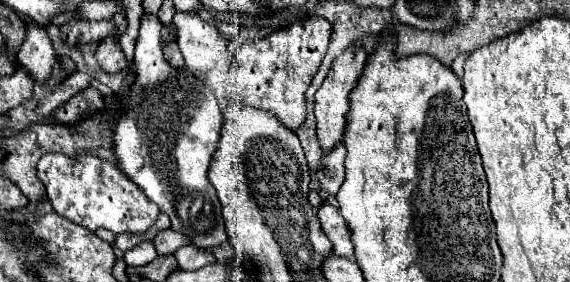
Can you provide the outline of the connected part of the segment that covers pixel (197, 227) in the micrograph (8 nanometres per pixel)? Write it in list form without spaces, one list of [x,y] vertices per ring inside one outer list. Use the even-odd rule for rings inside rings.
[[[141,18],[139,40],[135,46],[135,82],[125,100],[123,114],[113,128],[113,156],[119,162],[119,168],[153,200],[163,212],[171,218],[171,228],[181,230],[185,236],[191,236],[191,242],[199,248],[215,248],[227,240],[223,232],[223,214],[217,200],[215,188],[207,178],[209,160],[217,148],[219,128],[223,122],[215,92],[201,76],[193,72],[179,72],[169,64],[161,44],[161,24],[157,18]]]

